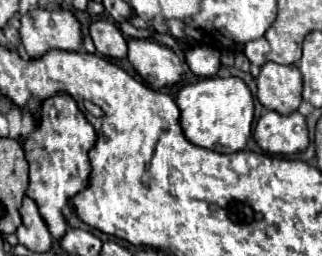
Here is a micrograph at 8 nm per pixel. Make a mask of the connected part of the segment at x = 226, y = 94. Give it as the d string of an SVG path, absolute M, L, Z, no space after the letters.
M206 77L184 85L176 95L176 105L182 111L180 125L190 143L216 153L236 153L246 147L254 121L254 99L242 79Z

